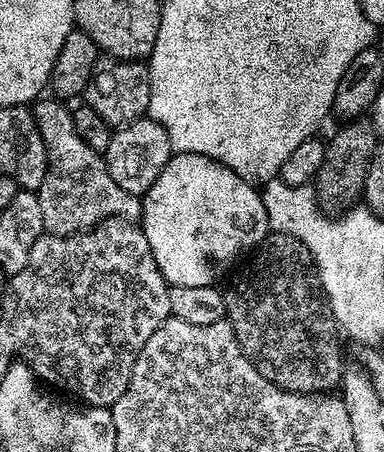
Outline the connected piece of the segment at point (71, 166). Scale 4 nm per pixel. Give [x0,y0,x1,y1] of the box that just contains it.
[33,99,141,237]

